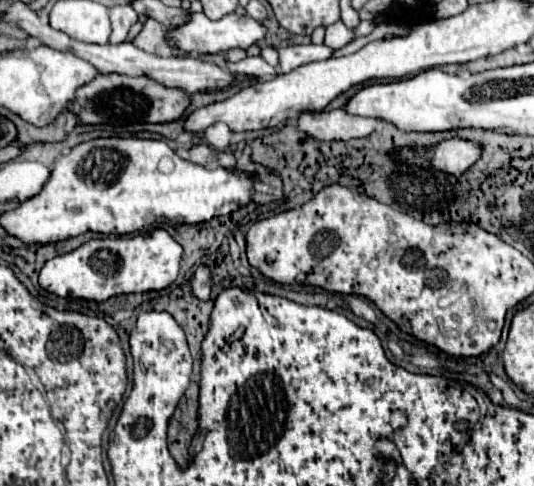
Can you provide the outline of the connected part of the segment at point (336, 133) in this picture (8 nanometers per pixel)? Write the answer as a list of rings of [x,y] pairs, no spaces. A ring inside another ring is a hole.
[[[343,109],[323,113],[303,113],[299,117],[299,131],[319,141],[349,141],[357,137],[369,137],[379,125],[375,117],[349,115]]]

